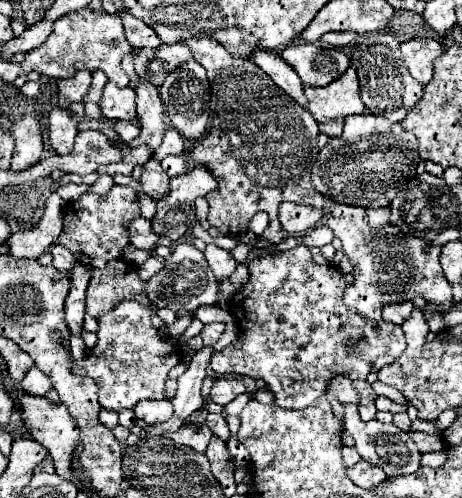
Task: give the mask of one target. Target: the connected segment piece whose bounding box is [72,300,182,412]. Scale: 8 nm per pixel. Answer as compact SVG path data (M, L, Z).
M122 302L98 318L98 342L82 364L72 364L72 372L90 376L100 386L99 403L115 412L133 409L140 398L164 398L168 372L180 364L180 346L170 336L160 336L150 324L152 308L138 302Z

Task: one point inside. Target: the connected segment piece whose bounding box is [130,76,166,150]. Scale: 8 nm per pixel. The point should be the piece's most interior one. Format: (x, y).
(150, 109)

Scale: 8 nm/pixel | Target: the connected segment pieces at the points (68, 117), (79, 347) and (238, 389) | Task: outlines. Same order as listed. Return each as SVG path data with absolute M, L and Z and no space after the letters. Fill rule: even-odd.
M72 104L70 108L54 108L48 116L48 134L50 134L50 146L56 150L56 154L68 154L72 152L74 138L78 134L78 122L84 116L82 104Z
M71 334L70 336L70 353L74 356L74 362L80 363L86 352L86 345L84 344L84 341L82 340L81 337L74 336Z
M218 378L210 390L210 400L226 406L228 402L232 402L238 394L246 392L246 386L240 380L226 380L226 378Z

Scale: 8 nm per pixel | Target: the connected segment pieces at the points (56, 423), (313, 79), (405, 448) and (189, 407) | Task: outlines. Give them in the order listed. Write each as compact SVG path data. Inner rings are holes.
M14 394L12 396L16 398L16 404L22 408L24 412L24 422L26 422L26 428L28 432L34 436L36 442L40 442L48 454L52 456L54 460L54 466L56 466L56 474L60 474L62 478L70 480L70 458L72 458L72 450L80 444L78 442L78 430L76 430L76 422L70 418L68 410L60 404L52 404L44 398L38 398L38 396L30 396L30 394Z
M316 44L288 46L280 56L296 70L304 86L328 86L332 80L342 76L350 64L348 56L340 50Z
M344 404L344 414L342 414L342 422L346 432L354 438L356 450L358 454L372 462L382 466L382 470L386 472L386 476L398 476L398 474L412 474L420 468L420 452L416 448L416 444L410 440L410 436L406 432L402 432L400 428L396 428L394 424L384 424L378 420L370 420L370 422L362 422L360 414L358 414L358 406L354 404Z
M204 346L200 348L188 370L178 378L178 390L174 396L174 414L170 420L162 422L162 424L154 424L154 426L146 426L146 436L154 436L154 434L166 434L166 432L176 432L182 424L186 424L186 420L190 418L192 412L200 410L204 404L204 398L200 394L200 386L202 380L206 376L206 366L210 362L212 356L212 346Z

